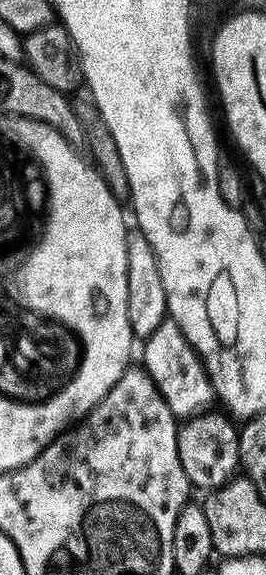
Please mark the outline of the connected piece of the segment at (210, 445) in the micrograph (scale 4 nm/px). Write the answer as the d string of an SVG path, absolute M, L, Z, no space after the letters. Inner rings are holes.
M205 411L189 417L176 430L178 459L189 486L211 491L231 481L240 465L240 434L237 426L223 412Z

